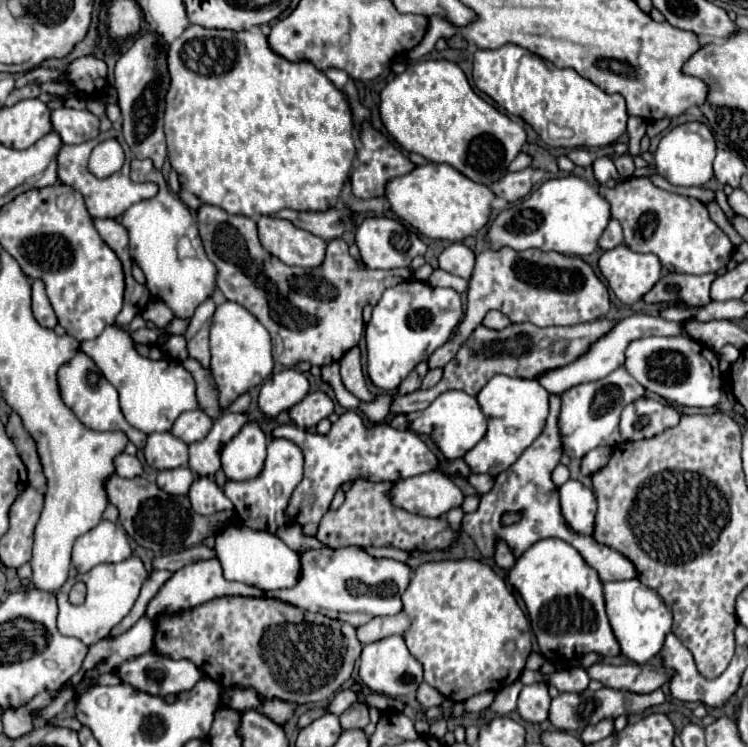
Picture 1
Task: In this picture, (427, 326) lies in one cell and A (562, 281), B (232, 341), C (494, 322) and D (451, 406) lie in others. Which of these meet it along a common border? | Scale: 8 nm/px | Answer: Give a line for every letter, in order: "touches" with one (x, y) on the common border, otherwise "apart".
A: touches (453, 331)
B: apart
C: apart
D: apart

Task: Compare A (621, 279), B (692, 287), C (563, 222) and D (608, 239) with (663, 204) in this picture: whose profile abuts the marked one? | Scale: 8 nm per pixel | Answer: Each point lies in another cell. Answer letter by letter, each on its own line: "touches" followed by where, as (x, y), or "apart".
A: touches (645, 252)
B: touches (689, 273)
C: touches (606, 201)
D: touches (621, 228)

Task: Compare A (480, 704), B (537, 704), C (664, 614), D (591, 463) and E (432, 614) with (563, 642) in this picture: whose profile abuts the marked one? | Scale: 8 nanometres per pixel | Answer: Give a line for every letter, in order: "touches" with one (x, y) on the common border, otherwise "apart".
A: apart
B: apart
C: touches (609, 621)
D: apart
E: touches (509, 585)

